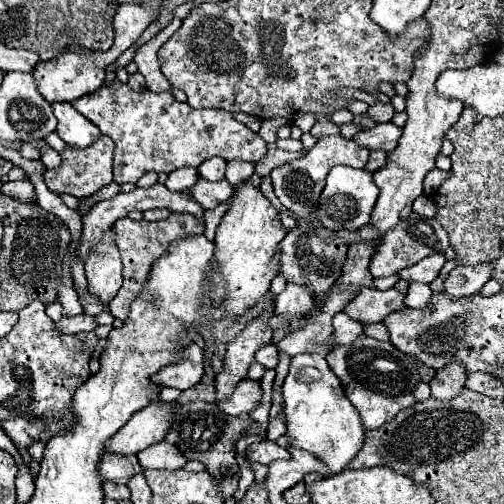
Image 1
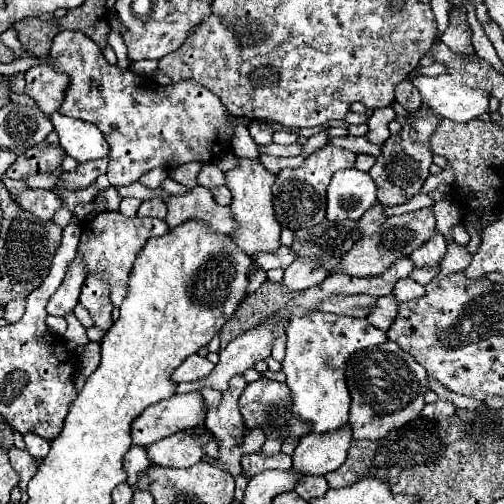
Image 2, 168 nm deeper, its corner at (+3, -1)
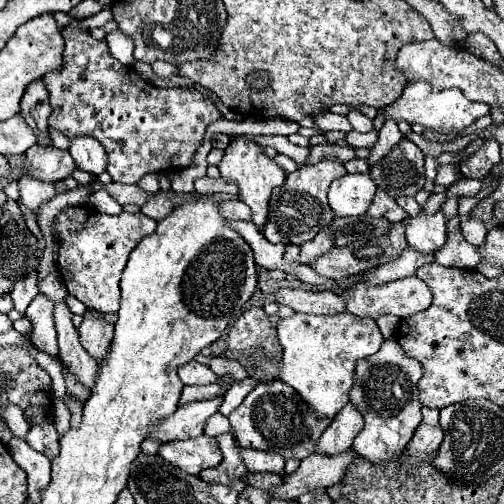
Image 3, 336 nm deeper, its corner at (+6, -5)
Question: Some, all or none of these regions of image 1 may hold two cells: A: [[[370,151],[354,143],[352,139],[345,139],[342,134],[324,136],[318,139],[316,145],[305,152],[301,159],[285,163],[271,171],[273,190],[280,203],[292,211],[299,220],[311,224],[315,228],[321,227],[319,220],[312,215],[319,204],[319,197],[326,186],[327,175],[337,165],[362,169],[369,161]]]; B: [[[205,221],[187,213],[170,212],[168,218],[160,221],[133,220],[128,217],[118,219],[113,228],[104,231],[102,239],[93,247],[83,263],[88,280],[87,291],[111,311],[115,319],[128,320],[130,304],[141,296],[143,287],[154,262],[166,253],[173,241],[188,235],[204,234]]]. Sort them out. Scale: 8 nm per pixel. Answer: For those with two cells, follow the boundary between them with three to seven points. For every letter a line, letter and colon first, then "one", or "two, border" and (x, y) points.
A: one
B: two, border (113, 228), (113, 239), (121, 260), (122, 281), (117, 292), (110, 300), (110, 308)

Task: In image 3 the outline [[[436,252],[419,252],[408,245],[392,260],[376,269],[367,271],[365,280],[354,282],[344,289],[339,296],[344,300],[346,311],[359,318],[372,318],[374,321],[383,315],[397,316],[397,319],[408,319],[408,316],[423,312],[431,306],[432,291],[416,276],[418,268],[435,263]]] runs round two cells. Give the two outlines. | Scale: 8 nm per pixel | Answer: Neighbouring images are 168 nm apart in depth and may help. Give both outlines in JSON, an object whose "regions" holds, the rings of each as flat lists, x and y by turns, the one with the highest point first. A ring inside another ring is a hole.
{"regions":[[[408,245,392,260,367,271,365,281,371,284,384,284,407,276,415,276,421,266,435,263,435,256,436,252,419,252,413,246]],[[416,275,384,284,371,284,371,282,360,280,344,289,339,296,344,300,346,311,350,314,359,318,372,318,374,321,383,315,397,316,397,319,408,319,408,316,416,315,416,313,429,308,433,297,430,288]]]}

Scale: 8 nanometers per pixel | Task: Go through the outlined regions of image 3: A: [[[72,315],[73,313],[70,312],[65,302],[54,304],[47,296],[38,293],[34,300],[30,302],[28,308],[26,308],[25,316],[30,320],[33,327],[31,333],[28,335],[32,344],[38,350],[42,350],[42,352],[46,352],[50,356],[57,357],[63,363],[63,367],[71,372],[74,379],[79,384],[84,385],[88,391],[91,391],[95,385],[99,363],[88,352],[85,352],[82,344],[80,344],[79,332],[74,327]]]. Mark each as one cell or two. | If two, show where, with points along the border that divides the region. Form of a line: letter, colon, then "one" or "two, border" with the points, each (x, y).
A: two, border (55, 304), (53, 319), (56, 331), (57, 356)

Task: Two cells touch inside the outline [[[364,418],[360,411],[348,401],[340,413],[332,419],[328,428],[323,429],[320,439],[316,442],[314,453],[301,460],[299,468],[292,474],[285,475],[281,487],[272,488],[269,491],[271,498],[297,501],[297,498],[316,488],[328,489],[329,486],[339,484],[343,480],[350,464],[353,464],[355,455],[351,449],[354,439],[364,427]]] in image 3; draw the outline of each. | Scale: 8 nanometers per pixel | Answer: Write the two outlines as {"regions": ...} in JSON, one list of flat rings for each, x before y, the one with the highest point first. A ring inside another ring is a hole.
{"regions":[[[348,401,340,413,332,419,328,428,323,429,320,439,316,442,314,453,334,456,351,449,354,439,364,427,364,418,360,411]],[[353,449,334,456,313,453,301,460,299,468,285,475,281,487,269,491,271,498,297,501,297,498,316,488,328,489,343,480,355,455]]]}

